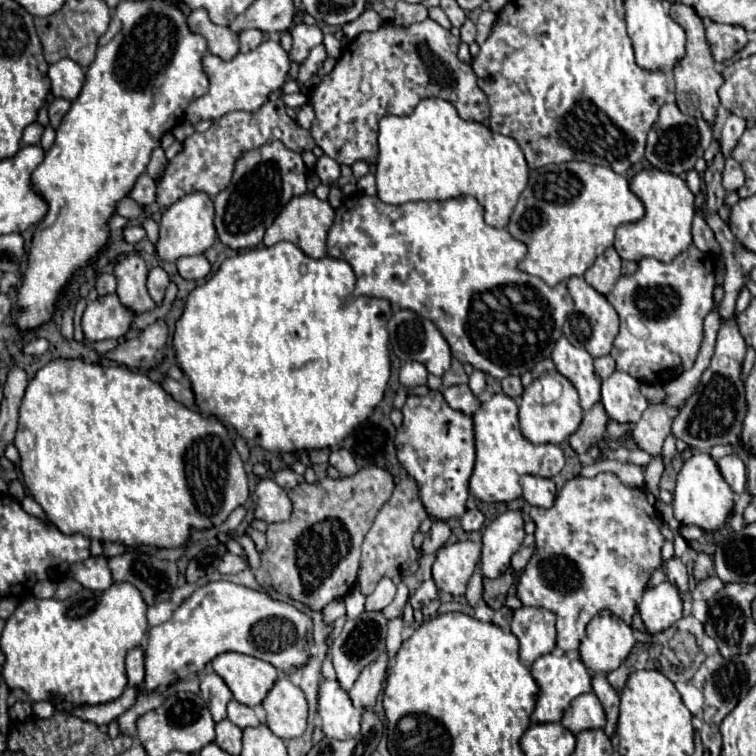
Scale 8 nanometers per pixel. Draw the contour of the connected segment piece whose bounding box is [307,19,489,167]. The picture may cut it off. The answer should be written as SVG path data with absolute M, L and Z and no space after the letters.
M433 19L409 25L409 27L397 27L391 21L385 21L377 31L361 33L357 39L349 41L343 47L343 53L339 61L335 63L333 71L325 75L309 93L309 105L315 111L315 119L311 125L311 137L315 145L323 149L325 155L335 159L339 165L353 165L355 161L365 163L377 163L379 147L377 147L377 123L387 113L405 117L411 115L415 105L429 97L439 97L455 105L457 113L465 121L477 121L483 123L489 117L489 103L485 93L477 85L477 77L469 63L461 63L457 59L457 43L459 37L453 37L449 29L443 29Z

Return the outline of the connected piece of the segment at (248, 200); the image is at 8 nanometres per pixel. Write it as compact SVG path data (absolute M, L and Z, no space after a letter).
M281 141L243 151L235 161L231 183L215 197L215 229L221 243L229 245L231 249L253 249L261 245L265 229L281 213L287 201L307 191L305 177L307 169L301 155L287 149Z

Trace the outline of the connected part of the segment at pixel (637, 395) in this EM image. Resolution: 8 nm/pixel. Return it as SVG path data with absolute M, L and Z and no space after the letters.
M615 371L601 383L601 403L617 423L637 423L649 407L649 399L639 389L639 381L623 371Z

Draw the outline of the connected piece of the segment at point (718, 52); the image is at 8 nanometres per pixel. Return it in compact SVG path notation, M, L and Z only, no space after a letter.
M711 23L707 27L707 41L711 45L711 53L713 53L715 61L723 63L745 47L747 31L737 25Z

